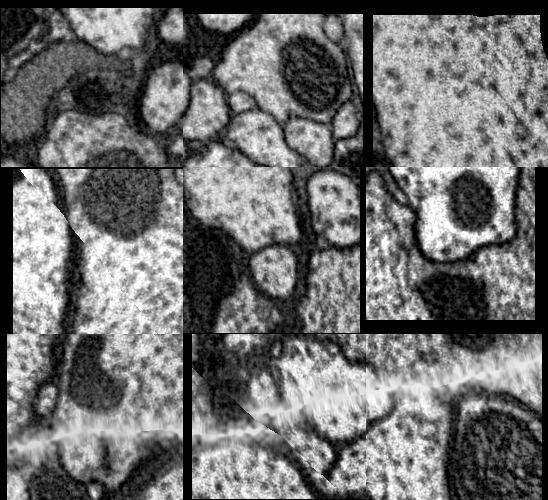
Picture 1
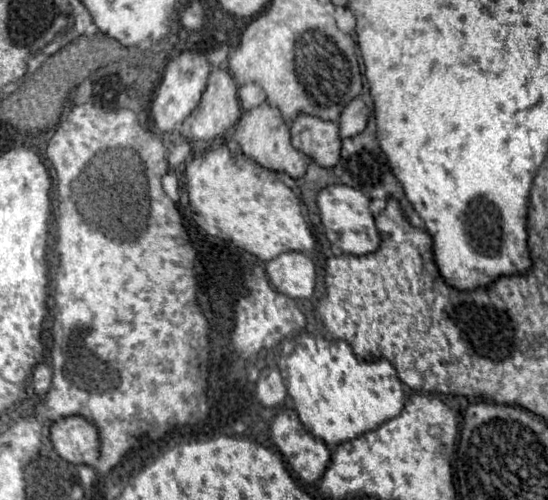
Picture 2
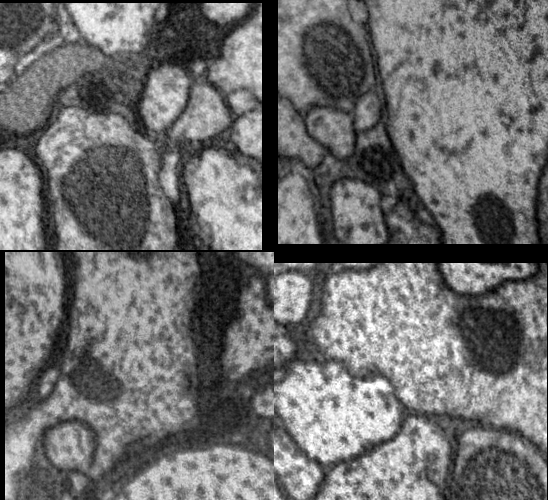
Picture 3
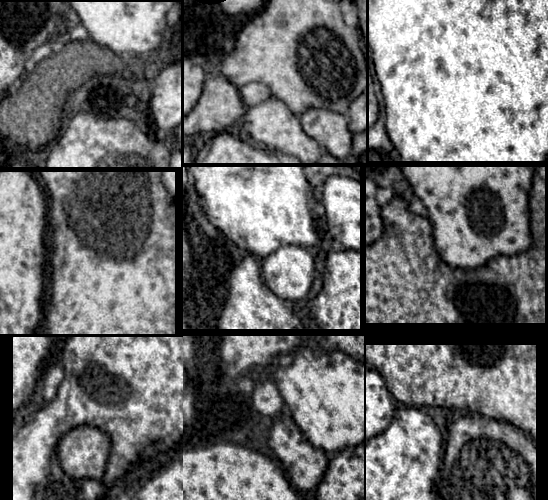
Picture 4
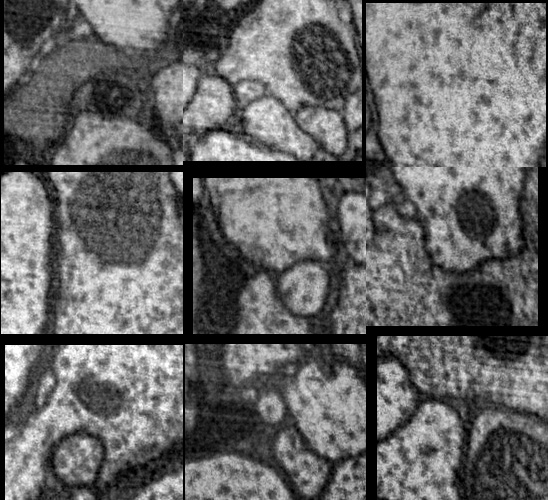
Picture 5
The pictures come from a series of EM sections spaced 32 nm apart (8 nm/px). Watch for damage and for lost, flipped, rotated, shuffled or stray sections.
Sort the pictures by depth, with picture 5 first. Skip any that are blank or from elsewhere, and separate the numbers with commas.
5, 4, 3, 2, 1

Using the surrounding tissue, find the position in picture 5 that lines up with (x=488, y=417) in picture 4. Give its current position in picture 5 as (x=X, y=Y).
(x=511, y=408)

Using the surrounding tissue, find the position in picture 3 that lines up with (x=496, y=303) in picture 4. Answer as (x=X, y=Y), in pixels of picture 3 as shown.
(x=503, y=330)

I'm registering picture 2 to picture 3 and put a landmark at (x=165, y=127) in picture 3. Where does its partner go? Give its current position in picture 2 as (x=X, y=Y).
(x=173, y=126)

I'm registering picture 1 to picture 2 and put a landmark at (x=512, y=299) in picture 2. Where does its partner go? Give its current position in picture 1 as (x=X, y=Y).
(x=490, y=268)

